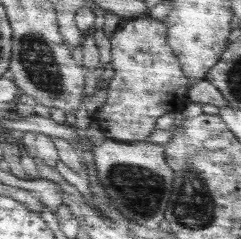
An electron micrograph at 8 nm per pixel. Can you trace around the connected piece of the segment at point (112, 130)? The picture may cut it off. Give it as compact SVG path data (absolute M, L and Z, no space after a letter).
M151 16L133 18L113 33L110 42L115 74L109 81L105 104L91 117L107 140L145 141L159 116L185 107L190 80L168 45L168 27L163 21Z

